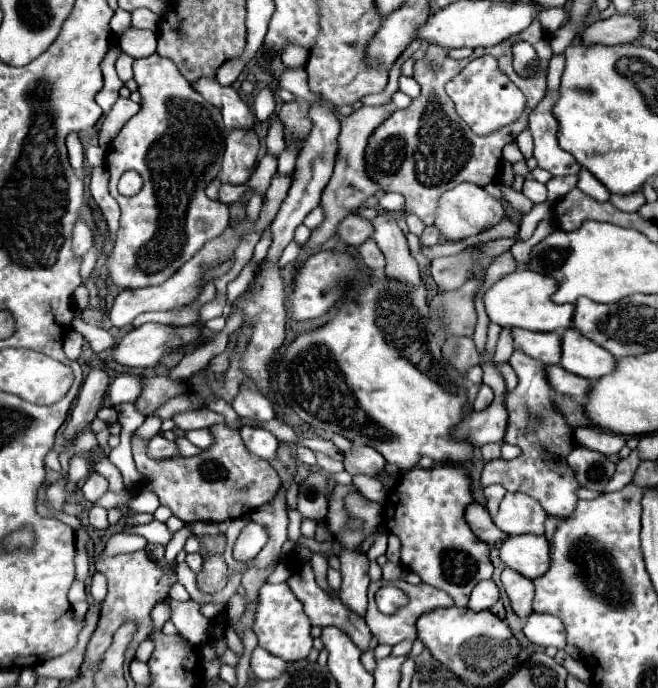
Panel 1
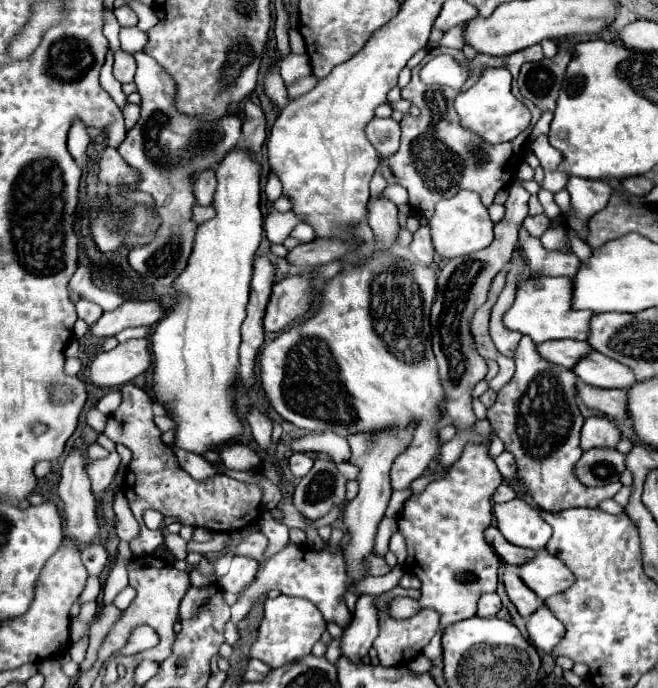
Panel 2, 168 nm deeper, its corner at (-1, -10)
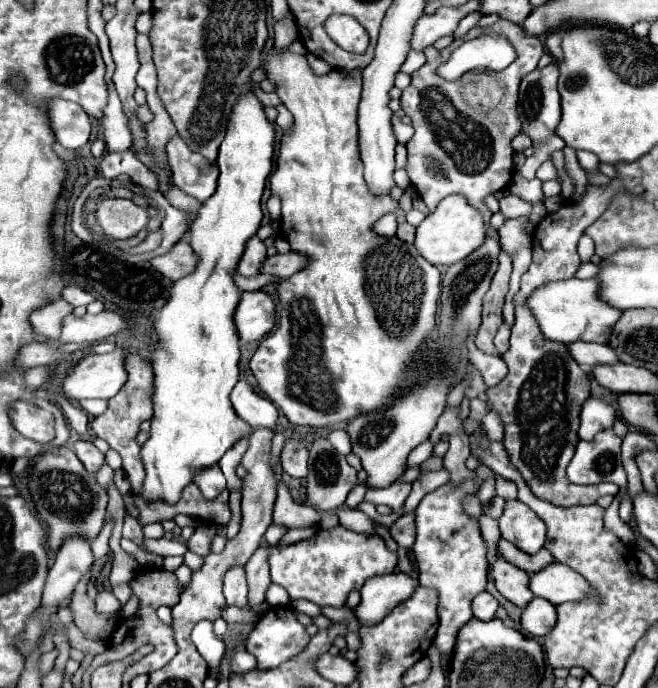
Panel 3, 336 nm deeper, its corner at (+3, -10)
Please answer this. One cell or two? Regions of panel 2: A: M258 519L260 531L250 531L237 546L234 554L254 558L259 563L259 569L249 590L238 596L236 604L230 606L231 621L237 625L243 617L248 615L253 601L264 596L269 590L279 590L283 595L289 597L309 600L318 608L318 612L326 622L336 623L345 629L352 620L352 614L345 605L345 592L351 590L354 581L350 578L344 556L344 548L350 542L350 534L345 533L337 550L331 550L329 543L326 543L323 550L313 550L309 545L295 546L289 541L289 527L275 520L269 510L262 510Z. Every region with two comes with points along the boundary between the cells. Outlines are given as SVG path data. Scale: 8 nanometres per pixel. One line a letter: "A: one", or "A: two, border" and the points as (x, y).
A: two, border (260, 531), (268, 542), (264, 550), (266, 557), (275, 553), (289, 542)

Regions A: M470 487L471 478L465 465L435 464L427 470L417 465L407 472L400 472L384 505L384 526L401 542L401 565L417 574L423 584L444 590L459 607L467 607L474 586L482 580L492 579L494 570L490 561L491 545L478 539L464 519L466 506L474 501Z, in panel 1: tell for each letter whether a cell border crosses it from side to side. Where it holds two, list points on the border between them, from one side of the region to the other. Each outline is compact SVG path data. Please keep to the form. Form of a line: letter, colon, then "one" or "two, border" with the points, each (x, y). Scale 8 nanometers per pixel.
A: one

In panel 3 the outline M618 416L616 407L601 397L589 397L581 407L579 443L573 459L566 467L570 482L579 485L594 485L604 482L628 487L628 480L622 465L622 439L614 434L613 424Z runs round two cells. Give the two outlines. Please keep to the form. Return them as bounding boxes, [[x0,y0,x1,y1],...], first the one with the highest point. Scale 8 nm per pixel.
[[579,397,618,441],[566,430,628,487]]

